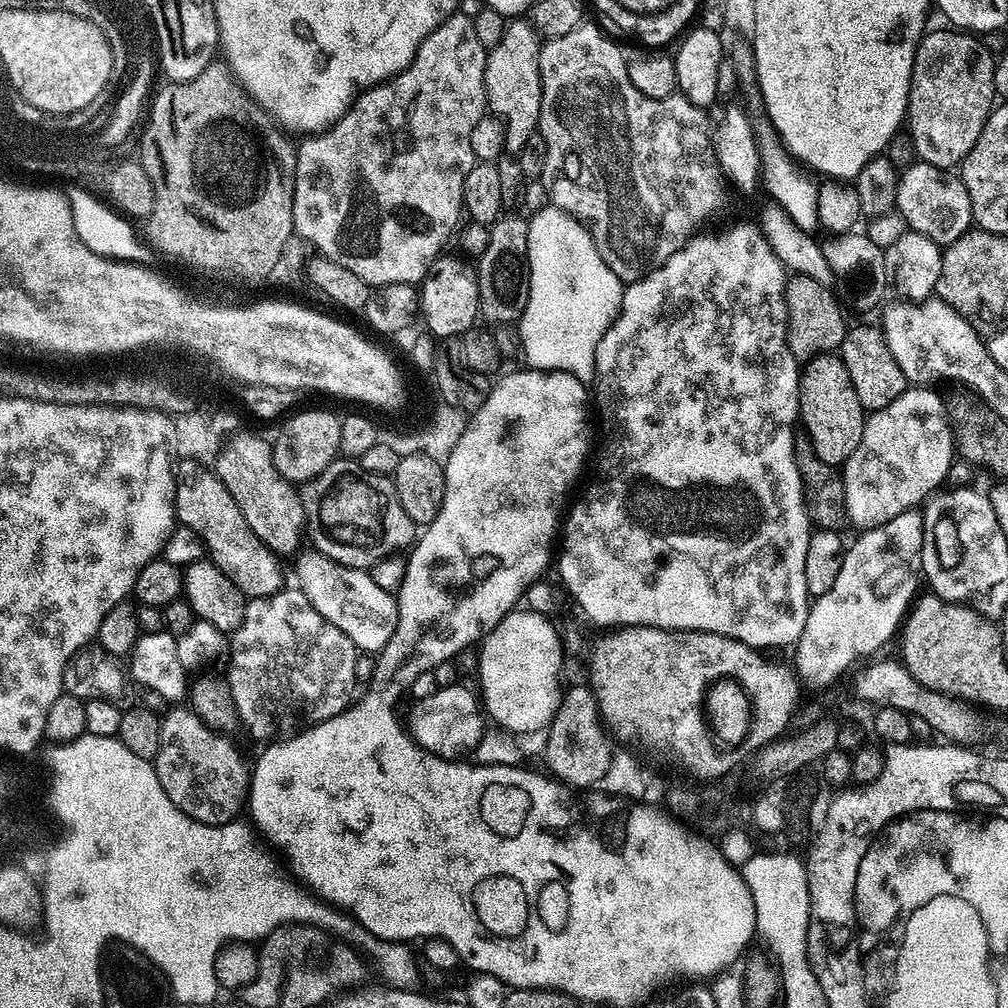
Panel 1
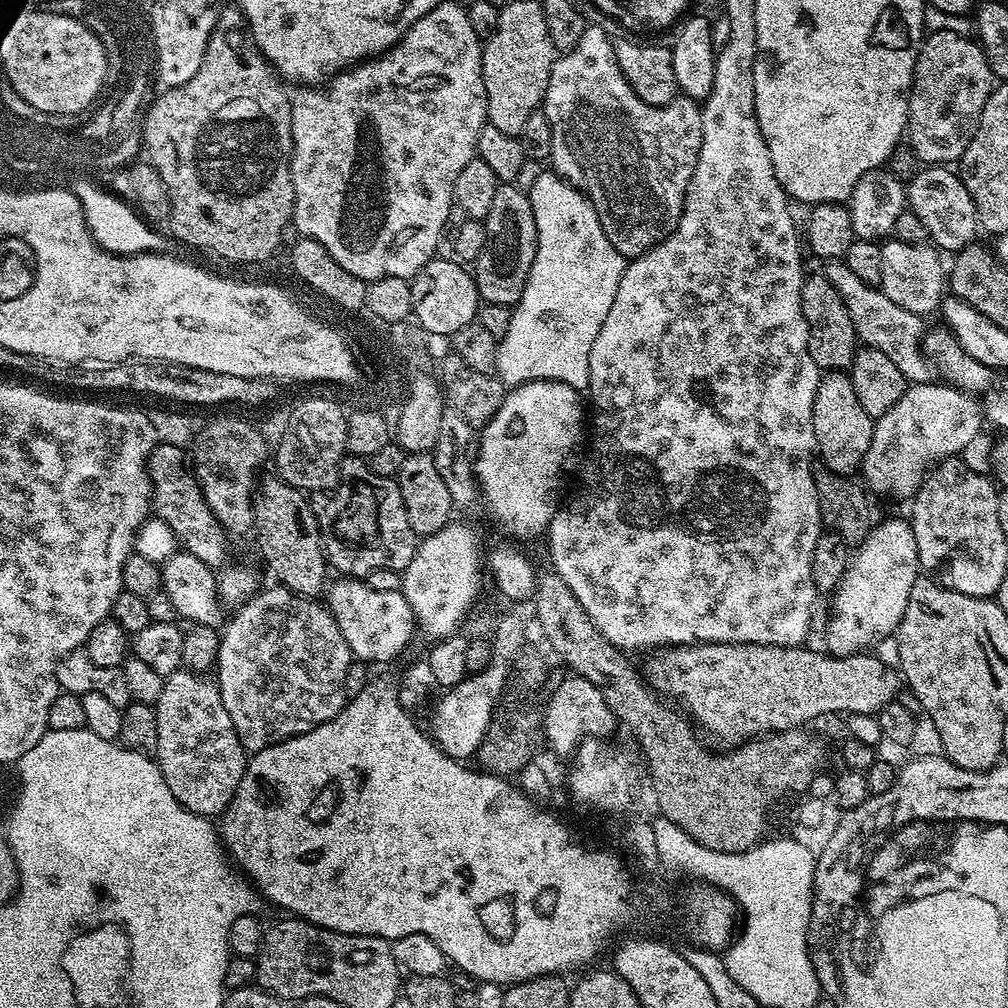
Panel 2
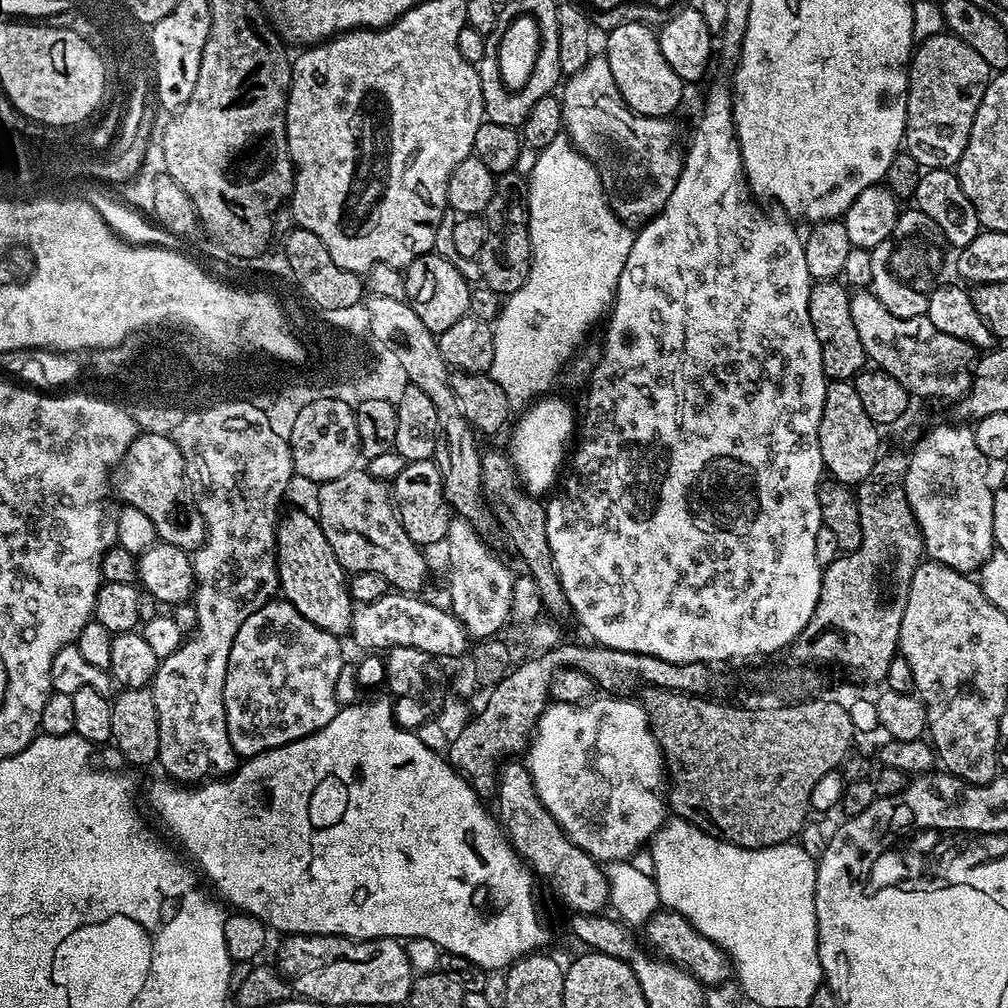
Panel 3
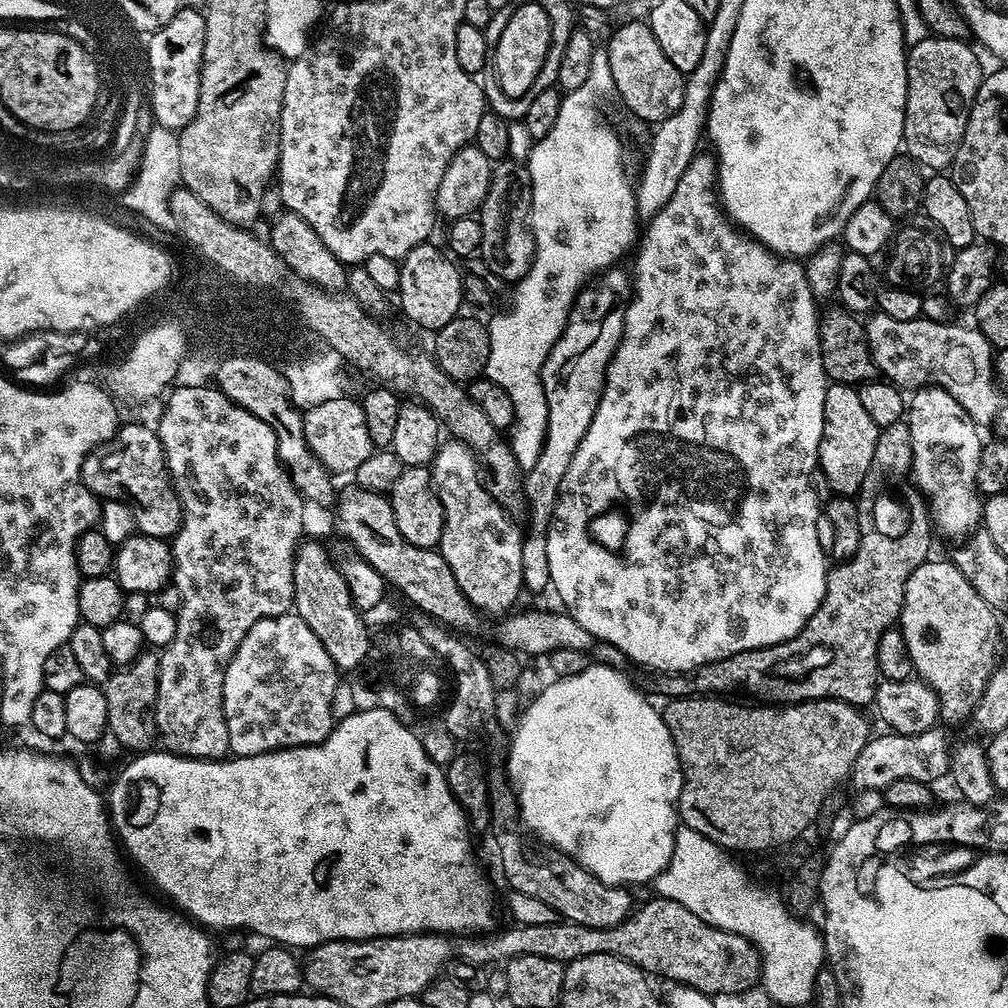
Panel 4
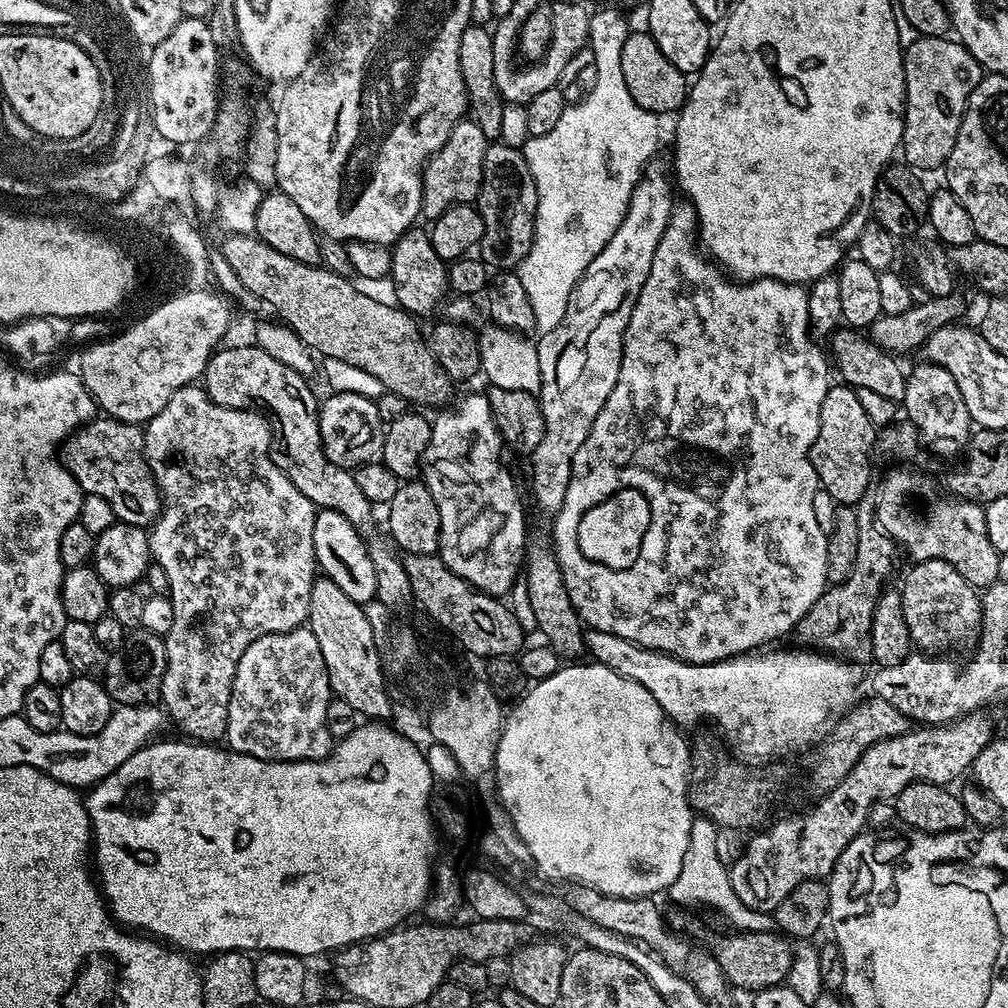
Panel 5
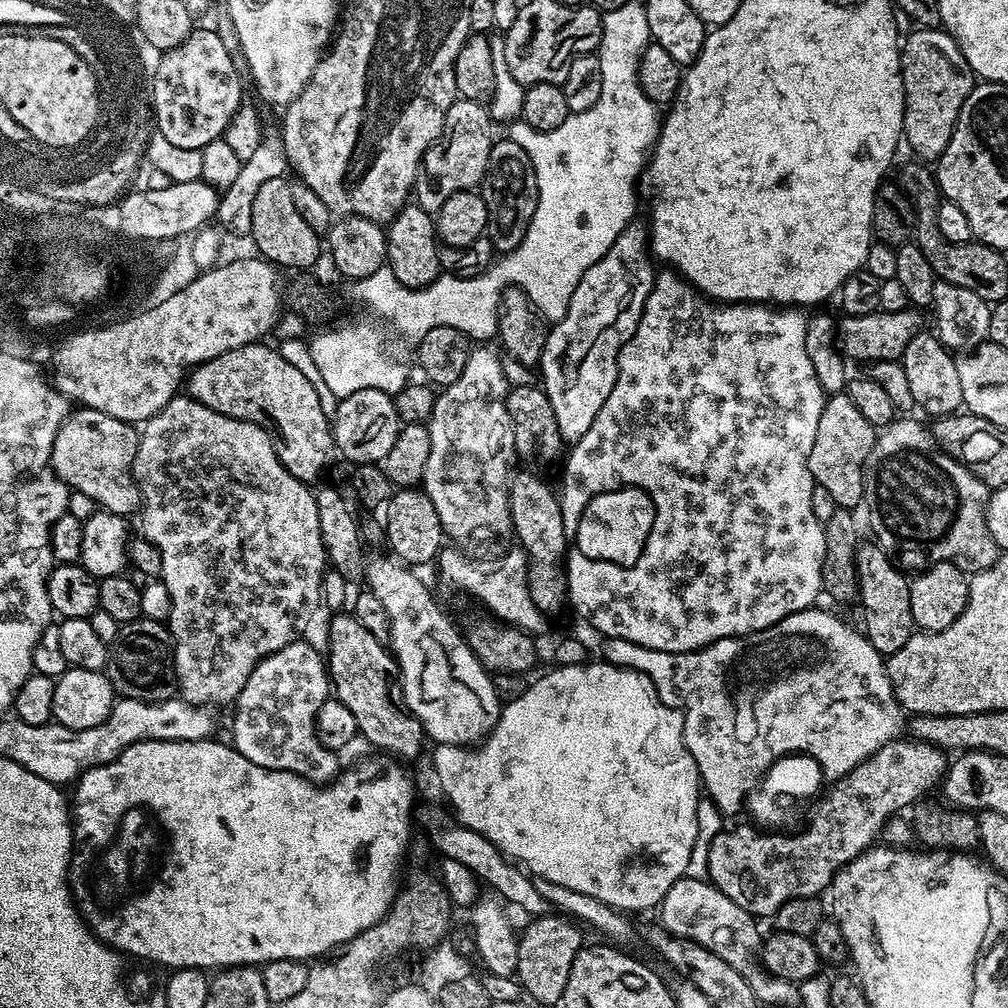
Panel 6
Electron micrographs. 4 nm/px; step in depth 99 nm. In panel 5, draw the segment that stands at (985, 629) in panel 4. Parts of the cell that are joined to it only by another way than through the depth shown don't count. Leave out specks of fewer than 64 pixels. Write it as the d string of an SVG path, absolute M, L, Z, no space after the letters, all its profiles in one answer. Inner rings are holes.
M922 560L911 566L899 594L913 645L925 654L940 654L945 651L943 648L952 648L971 636L973 639L982 619L982 600L977 589L954 566L941 560Z

